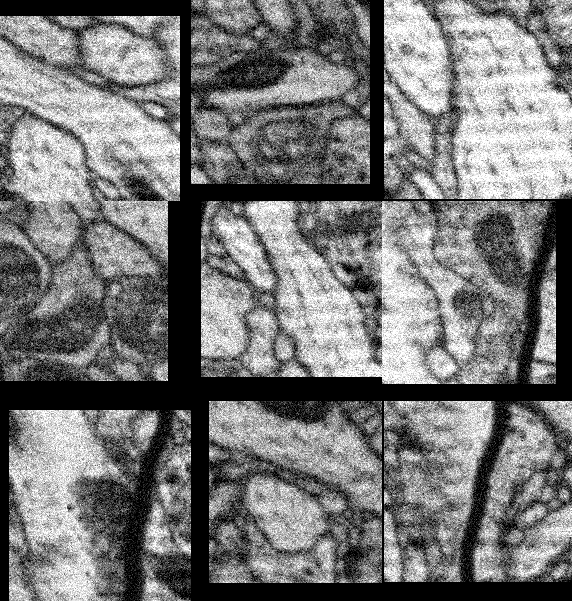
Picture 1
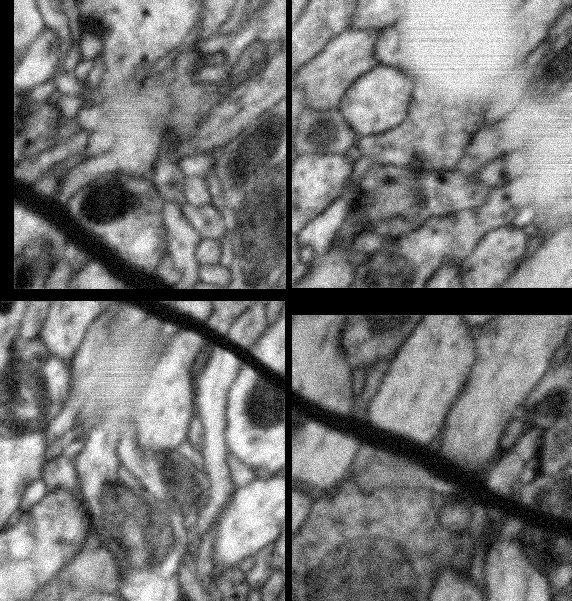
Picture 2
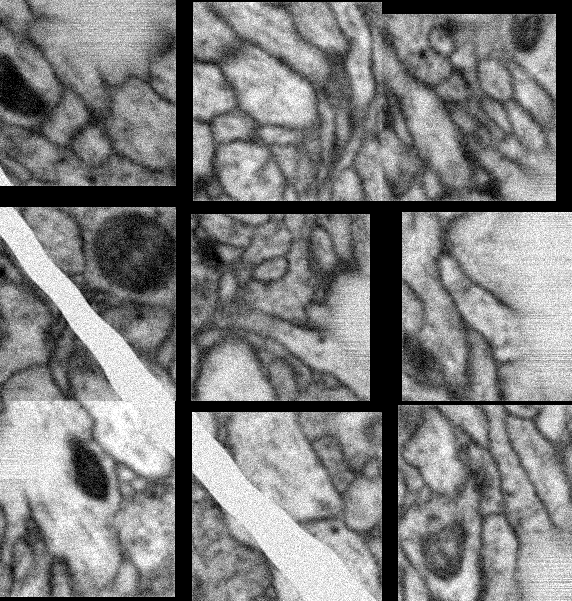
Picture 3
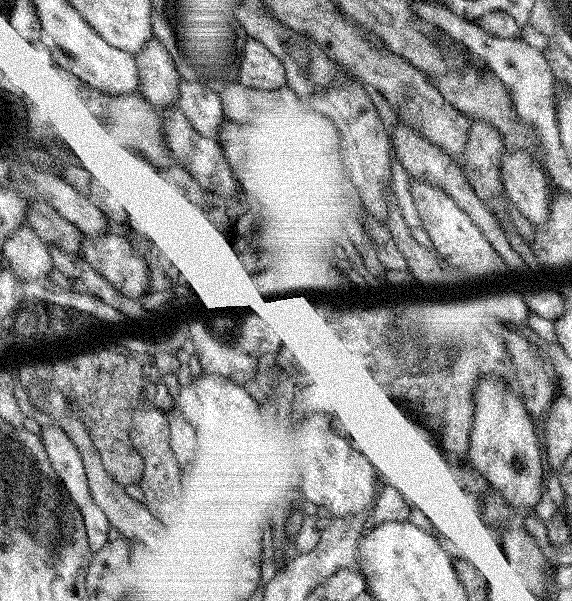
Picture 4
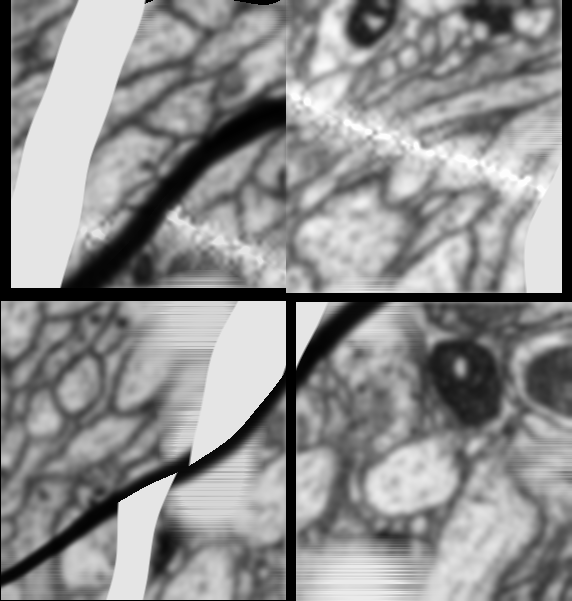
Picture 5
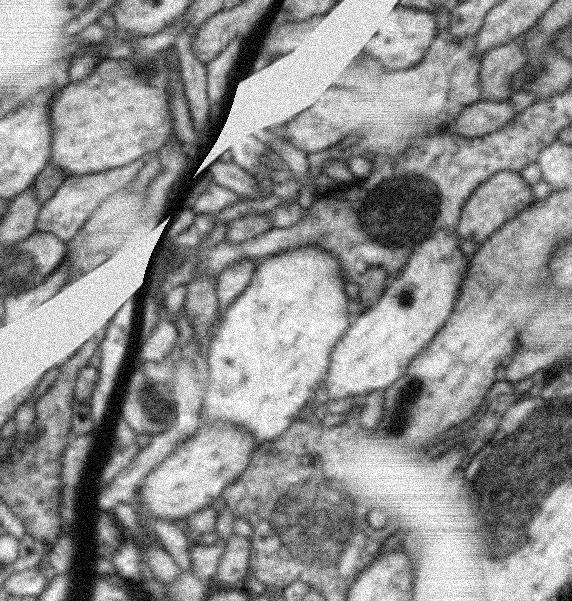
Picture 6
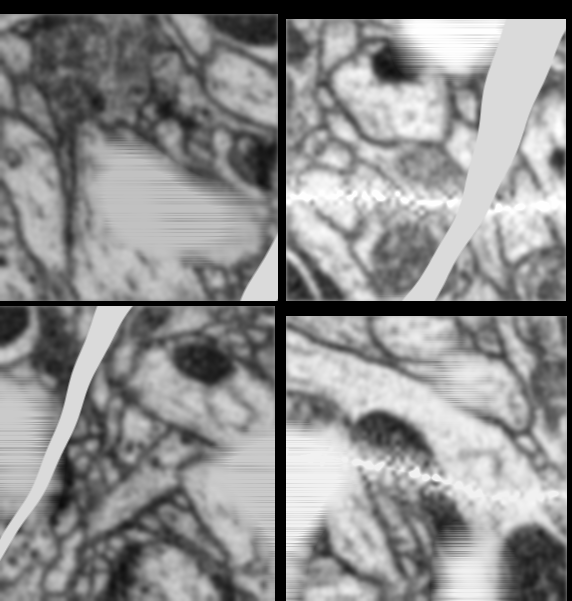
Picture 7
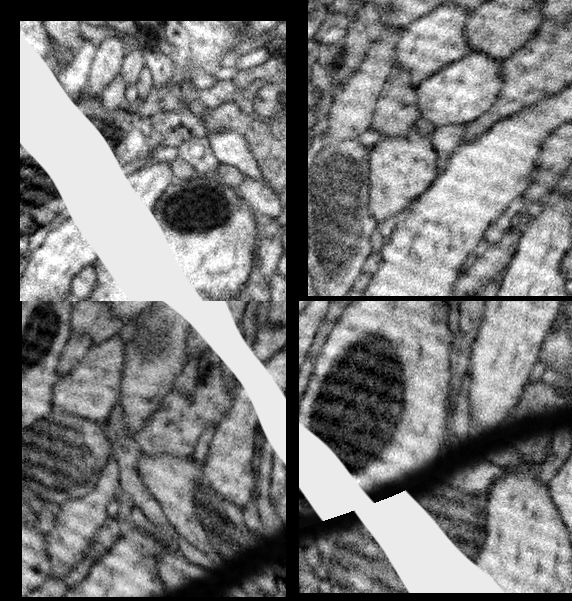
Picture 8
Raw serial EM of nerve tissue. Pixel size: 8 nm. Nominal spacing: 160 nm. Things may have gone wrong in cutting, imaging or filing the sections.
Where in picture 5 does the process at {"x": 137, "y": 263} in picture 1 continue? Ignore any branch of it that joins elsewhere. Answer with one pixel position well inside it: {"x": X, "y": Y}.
{"x": 437, "y": 274}

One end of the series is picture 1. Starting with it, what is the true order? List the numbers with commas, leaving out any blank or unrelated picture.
1, 7, 8, 2, 6, 3, 5, 4

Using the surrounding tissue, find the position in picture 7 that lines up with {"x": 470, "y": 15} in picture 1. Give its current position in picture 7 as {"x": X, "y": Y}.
{"x": 53, "y": 101}

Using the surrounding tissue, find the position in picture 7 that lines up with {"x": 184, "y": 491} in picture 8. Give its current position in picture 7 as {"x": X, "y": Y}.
{"x": 154, "y": 325}

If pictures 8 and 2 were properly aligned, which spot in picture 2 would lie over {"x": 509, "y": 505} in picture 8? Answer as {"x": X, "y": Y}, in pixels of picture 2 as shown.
{"x": 450, "y": 571}

